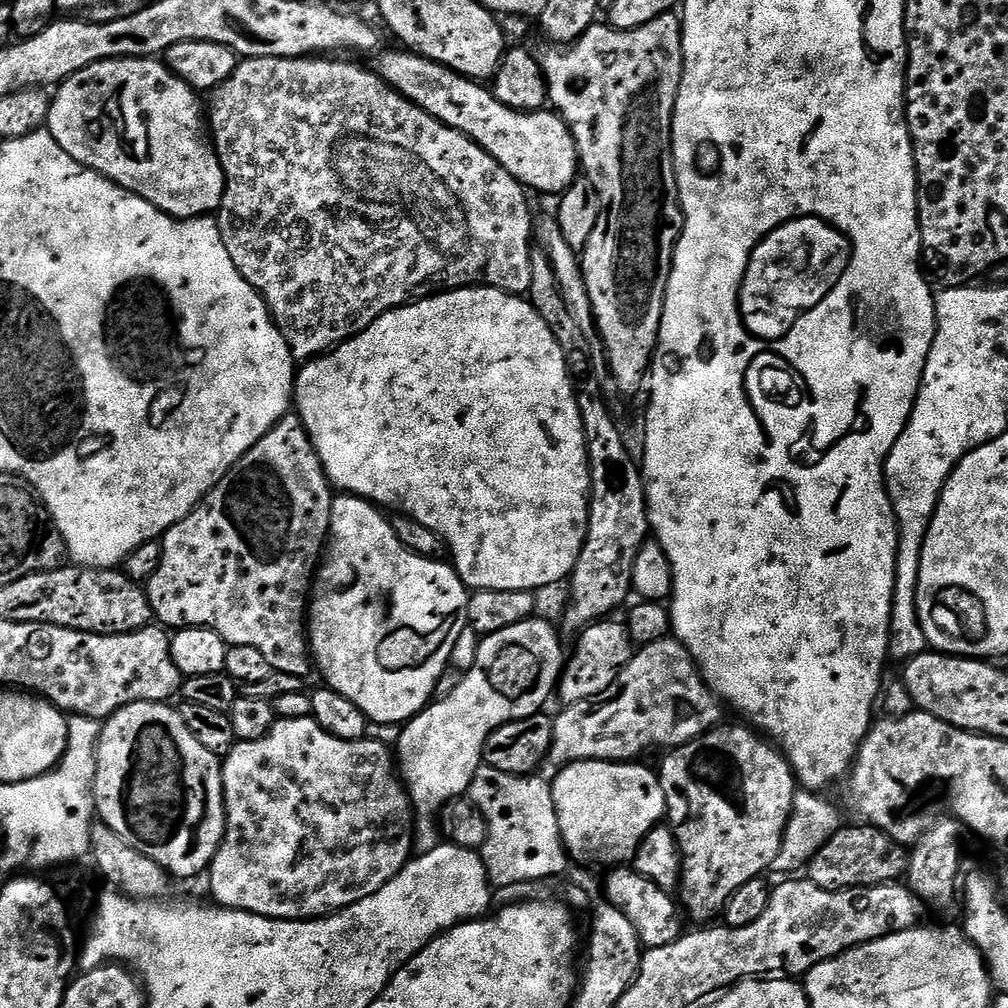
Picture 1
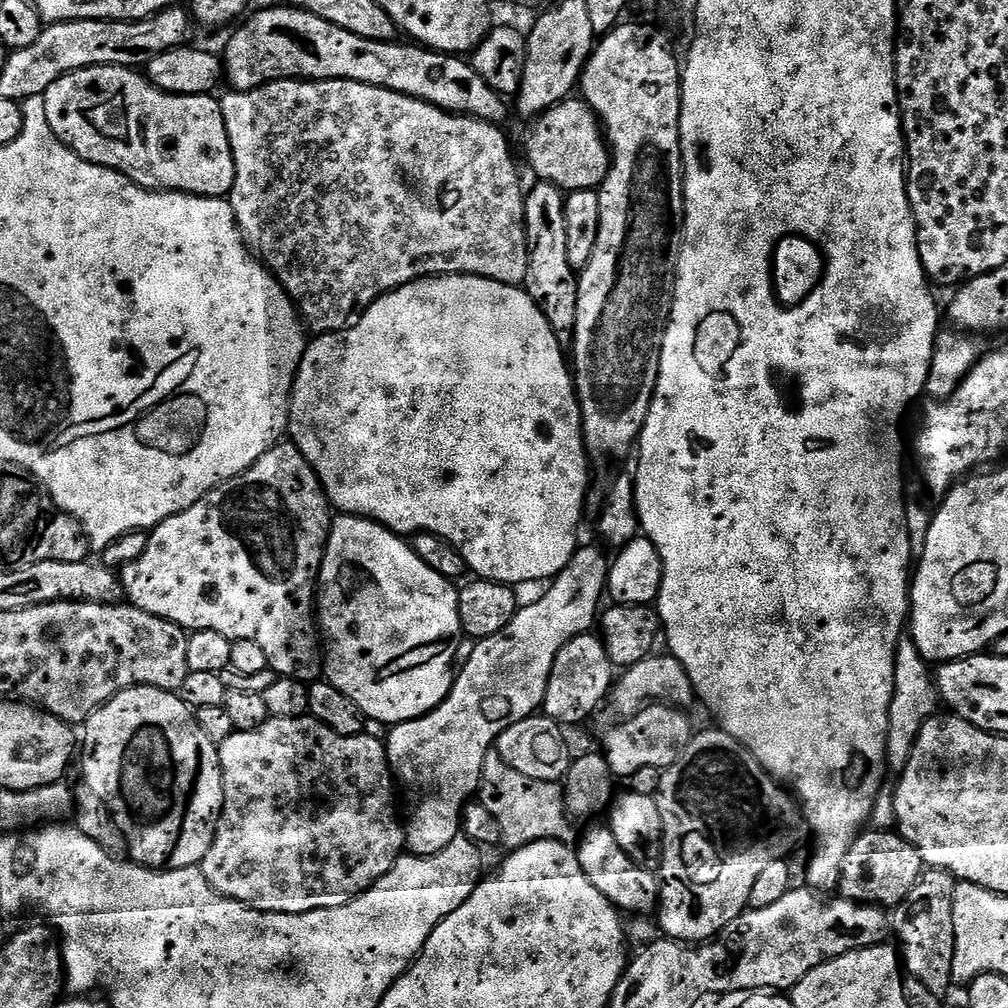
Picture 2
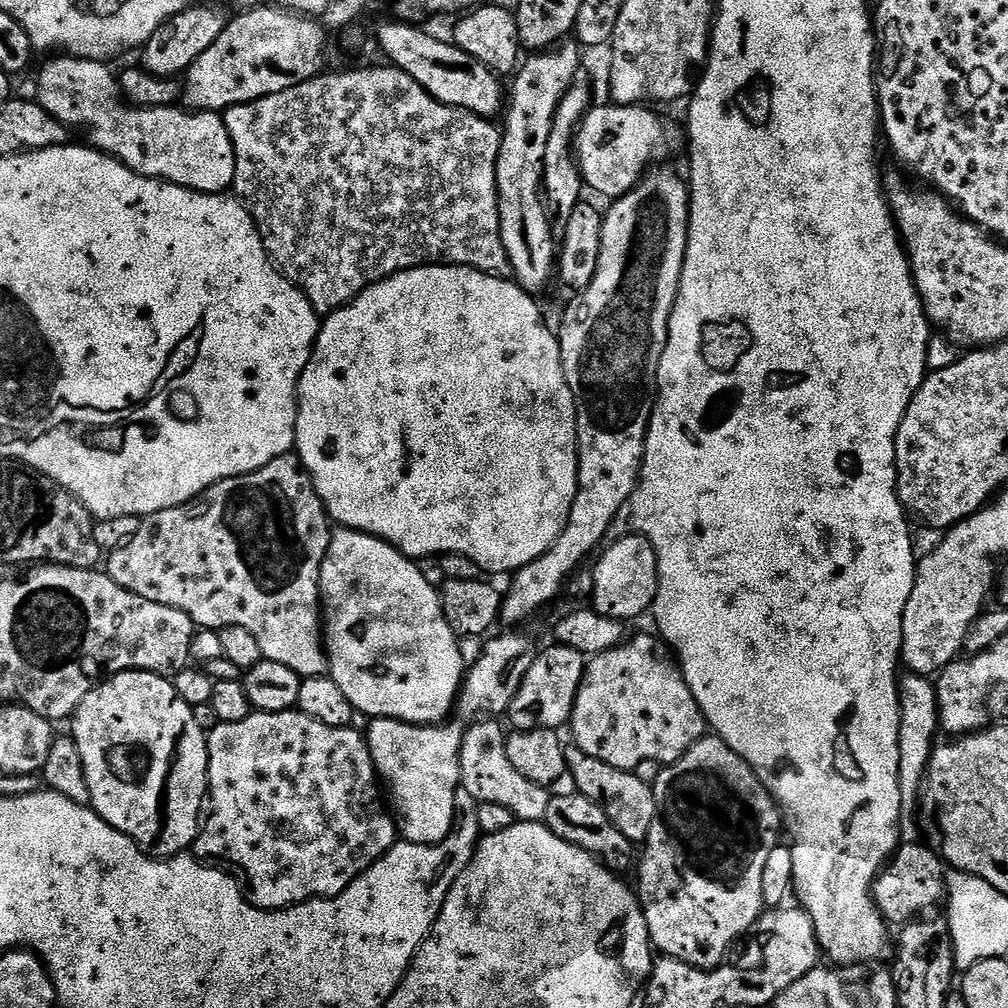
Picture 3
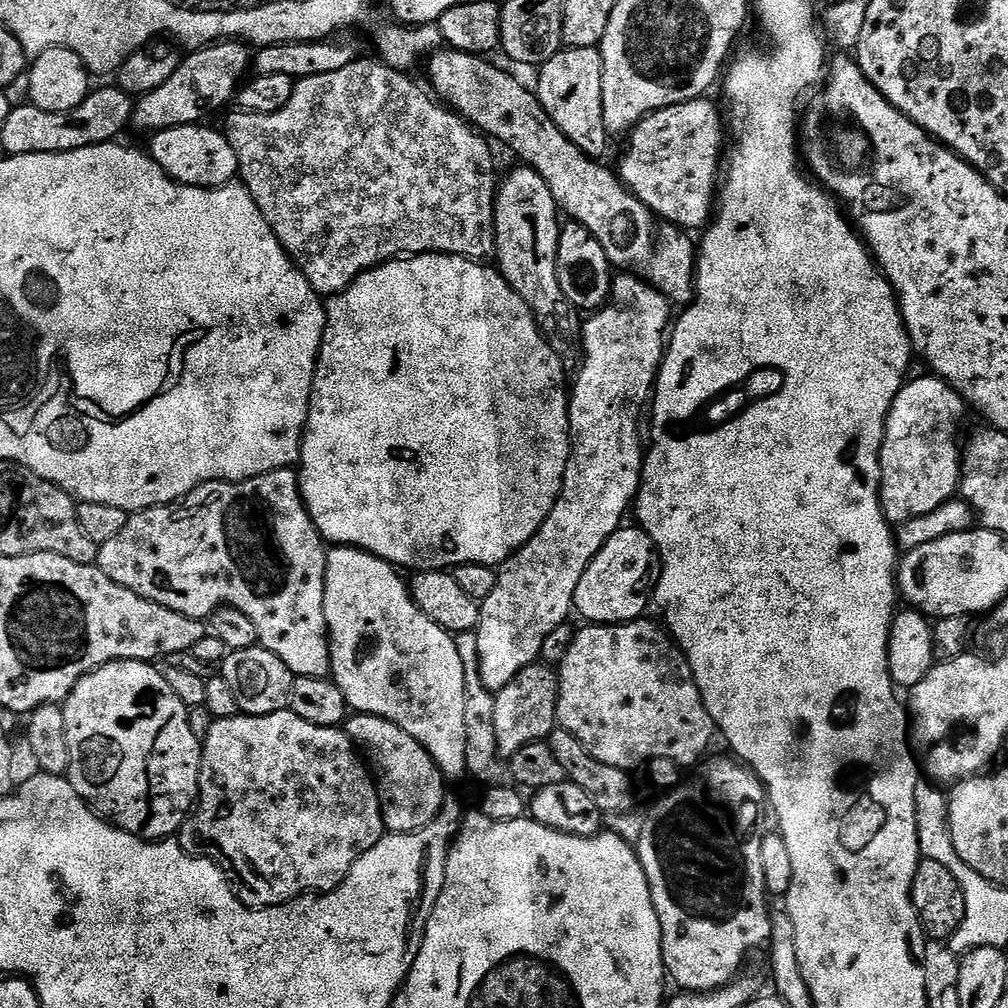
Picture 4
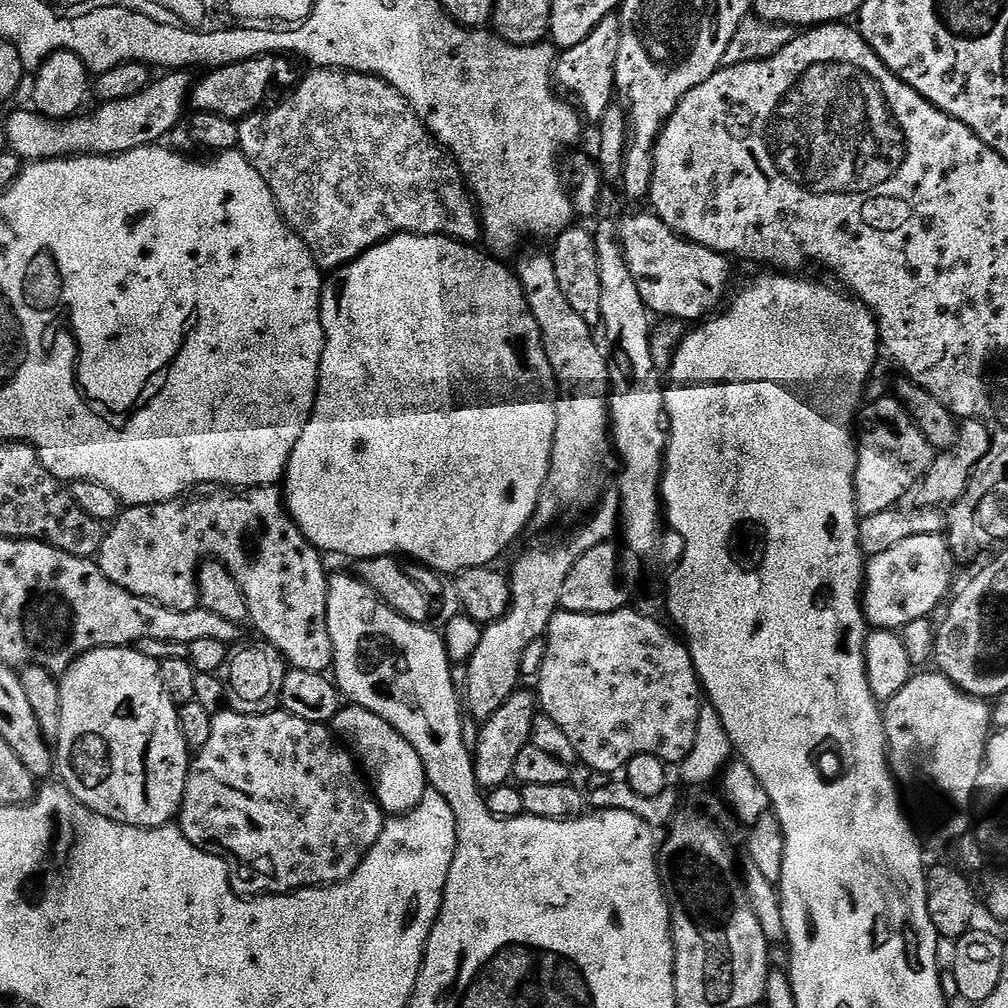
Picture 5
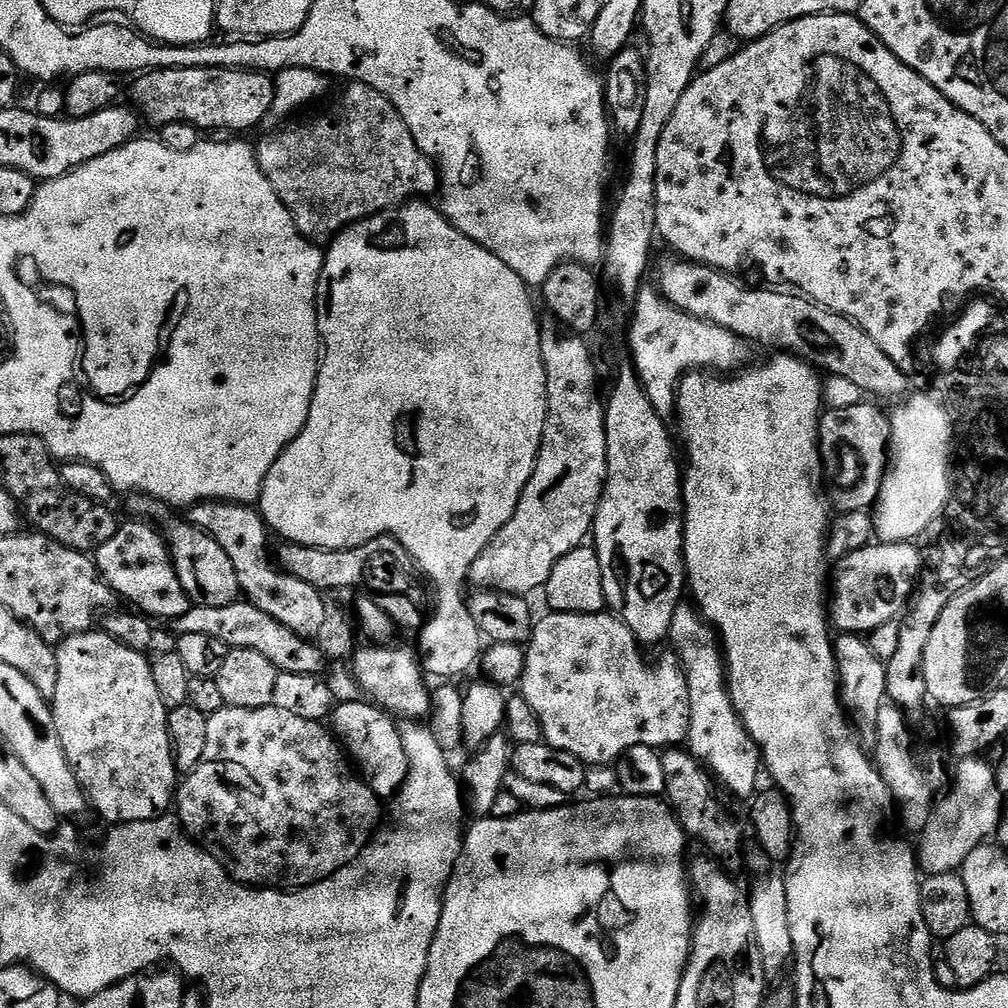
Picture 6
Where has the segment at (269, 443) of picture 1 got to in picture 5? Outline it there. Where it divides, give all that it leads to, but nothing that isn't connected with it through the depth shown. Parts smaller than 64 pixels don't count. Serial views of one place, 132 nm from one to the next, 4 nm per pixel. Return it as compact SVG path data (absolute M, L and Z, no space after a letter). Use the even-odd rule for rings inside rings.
M212 486L207 490L196 490L191 494L185 494L175 500L167 500L161 504L133 504L125 507L121 511L118 519L107 529L104 541L98 553L98 563L102 574L110 578L122 590L130 590L130 594L138 594L147 600L158 602L170 610L194 610L198 606L200 592L196 589L196 573L200 570L200 565L209 558L224 558L231 548L236 548L239 544L244 544L244 576L242 575L242 587L244 597L248 600L248 615L250 624L257 628L259 635L274 645L280 651L285 661L292 668L301 668L311 672L327 673L332 668L332 643L330 642L330 630L328 629L328 619L326 618L326 606L328 605L328 578L329 573L324 572L324 560L319 548L306 539L302 530L294 523L289 516L287 507L282 499L282 492L279 487L269 486L266 488L245 488L243 490L229 490L223 486Z

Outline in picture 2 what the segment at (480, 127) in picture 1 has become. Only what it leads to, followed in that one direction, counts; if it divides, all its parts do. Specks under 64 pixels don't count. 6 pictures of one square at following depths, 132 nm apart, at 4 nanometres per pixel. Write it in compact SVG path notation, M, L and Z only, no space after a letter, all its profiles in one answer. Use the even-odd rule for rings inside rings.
M284 6L254 12L239 25L241 28L229 38L228 45L222 51L222 76L226 84L228 80L227 87L231 91L249 92L275 80L349 80L394 90L403 96L413 96L416 100L424 100L436 108L443 108L445 112L474 116L477 120L492 122L497 119L495 116L504 112L505 101L500 93L490 90L490 86L486 86L486 82L478 78L471 63L459 55L434 52L412 42L396 44L397 42L371 41L370 38L358 37L325 18L316 17L306 9ZM569 98L556 104L548 112L531 121L532 129L524 140L524 152L528 155L528 164L532 172L541 181L556 185L565 193L590 192L599 189L610 167L610 149L602 131L602 125L595 112L580 98Z

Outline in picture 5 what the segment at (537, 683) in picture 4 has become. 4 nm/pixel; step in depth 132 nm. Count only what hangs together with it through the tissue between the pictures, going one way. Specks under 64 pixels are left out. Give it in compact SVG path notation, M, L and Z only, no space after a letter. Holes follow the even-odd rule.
M518 690L488 720L479 725L478 735L472 753L470 775L480 784L481 789L497 788L512 780L514 761L532 737L532 723L538 714L538 701L531 691Z

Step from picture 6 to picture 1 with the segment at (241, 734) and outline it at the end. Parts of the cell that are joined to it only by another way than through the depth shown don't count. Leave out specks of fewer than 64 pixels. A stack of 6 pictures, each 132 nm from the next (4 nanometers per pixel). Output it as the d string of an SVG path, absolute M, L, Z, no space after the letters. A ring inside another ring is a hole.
M298 718L297 720L277 719L276 724L262 738L257 740L242 740L232 747L229 756L223 757L222 771L224 773L224 809L228 815L228 829L224 831L224 836L342 836L342 840L348 836L360 836L360 848L364 848L366 854L366 864L360 872L354 872L350 878L342 878L342 902L346 902L346 908L354 902L362 902L362 898L370 898L386 882L390 882L396 877L409 860L414 856L414 809L412 801L408 798L408 790L404 787L399 775L397 765L394 763L393 753L389 745L382 741L369 738L362 740L343 740L334 738L318 722L311 718Z

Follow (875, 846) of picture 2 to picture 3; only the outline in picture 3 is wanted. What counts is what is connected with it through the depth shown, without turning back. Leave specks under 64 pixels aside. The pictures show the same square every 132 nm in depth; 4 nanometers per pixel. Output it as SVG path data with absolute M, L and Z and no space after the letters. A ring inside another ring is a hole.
M901 843L891 860L872 885L872 897L885 920L892 926L903 926L923 917L946 896L946 864L935 847Z

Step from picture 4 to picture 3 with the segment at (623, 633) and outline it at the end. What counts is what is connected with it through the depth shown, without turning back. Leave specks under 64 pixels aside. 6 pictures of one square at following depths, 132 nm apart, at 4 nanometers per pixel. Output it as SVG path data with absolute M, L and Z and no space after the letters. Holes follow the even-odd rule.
M629 635L624 643L619 644L617 648L611 648L602 654L593 656L585 663L584 677L578 686L578 694L576 695L572 719L570 721L570 729L572 728L572 736L576 739L573 740L575 747L580 748L586 754L590 754L590 758L598 758L598 762L606 762L610 766L618 766L619 768L627 768L629 770L634 770L640 762L649 761L650 759L656 759L663 766L676 764L684 757L686 750L690 750L690 746L694 746L699 740L703 740L706 735L705 718L700 712L700 707L690 690L690 686L684 681L684 676L680 672L680 666L673 649L667 647L659 635L651 635Z

